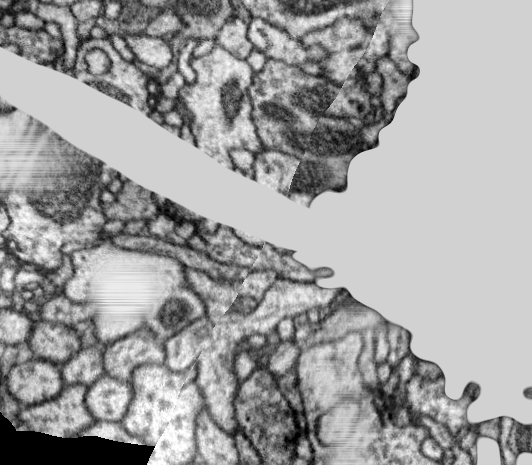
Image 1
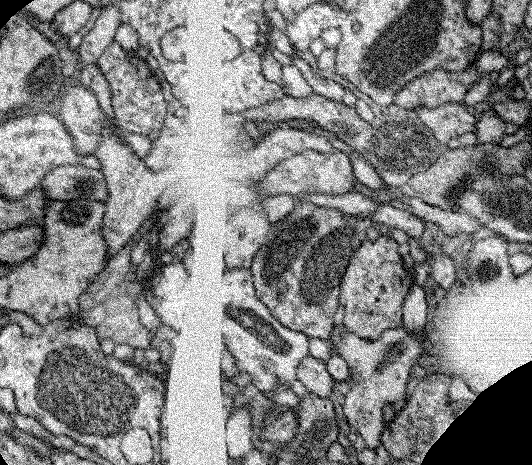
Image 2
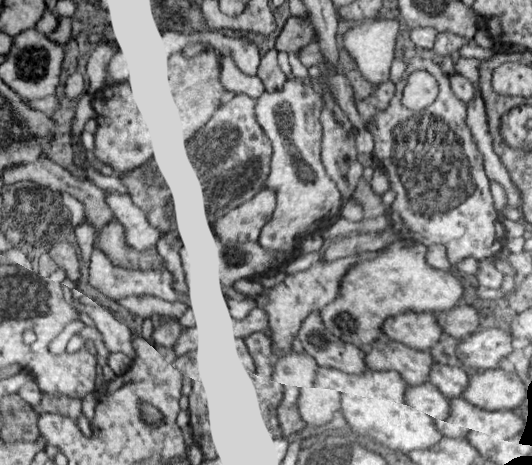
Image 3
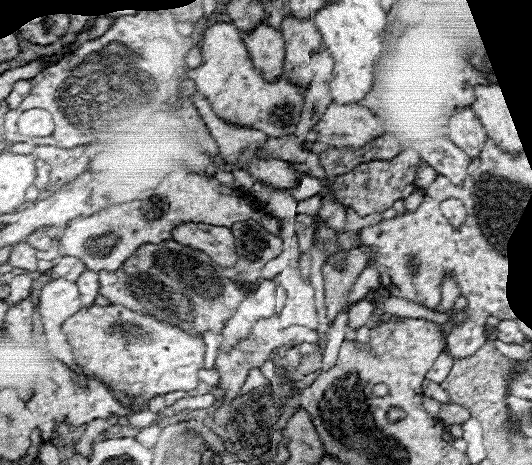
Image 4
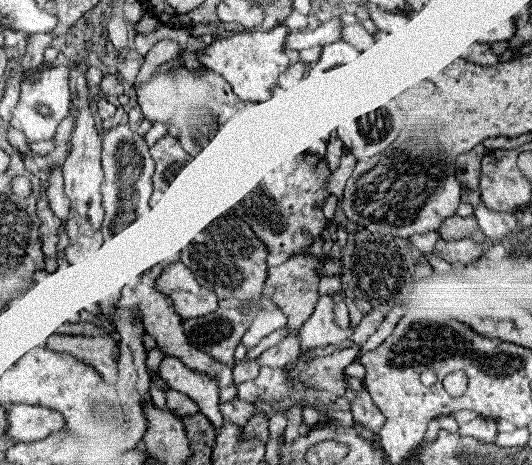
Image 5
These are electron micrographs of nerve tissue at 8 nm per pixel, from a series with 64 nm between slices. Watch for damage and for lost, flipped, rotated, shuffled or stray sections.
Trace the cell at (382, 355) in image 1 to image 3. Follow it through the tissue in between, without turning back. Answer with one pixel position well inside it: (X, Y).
(116, 335)

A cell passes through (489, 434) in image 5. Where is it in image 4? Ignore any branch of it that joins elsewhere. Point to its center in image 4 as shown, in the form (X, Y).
(450, 414)

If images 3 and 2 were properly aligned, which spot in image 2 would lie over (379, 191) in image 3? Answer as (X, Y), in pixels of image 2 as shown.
(115, 340)

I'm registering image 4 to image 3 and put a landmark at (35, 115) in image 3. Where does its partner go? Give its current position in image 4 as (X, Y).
(167, 455)

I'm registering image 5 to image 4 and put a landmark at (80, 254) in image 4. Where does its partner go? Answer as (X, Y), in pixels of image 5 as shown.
(131, 141)

